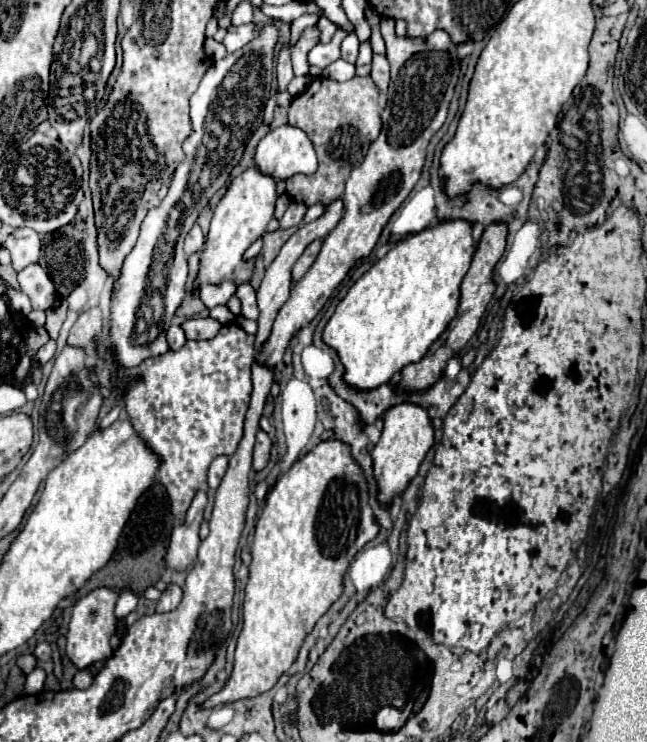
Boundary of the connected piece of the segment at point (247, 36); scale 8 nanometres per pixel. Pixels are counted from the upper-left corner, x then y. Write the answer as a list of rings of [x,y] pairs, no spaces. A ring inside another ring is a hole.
[[[243,24],[243,26],[229,26],[227,34],[223,38],[223,44],[227,48],[227,52],[235,52],[239,48],[243,48],[247,42],[251,42],[255,38],[257,30],[253,24]]]

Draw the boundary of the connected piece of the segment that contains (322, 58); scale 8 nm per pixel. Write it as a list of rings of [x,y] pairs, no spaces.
[[[337,30],[337,34],[331,38],[331,42],[327,42],[327,44],[317,44],[311,52],[309,52],[309,64],[315,64],[315,66],[319,66],[319,68],[327,68],[329,64],[333,64],[335,60],[339,60],[341,58],[341,50],[339,50],[339,46],[341,46],[341,40],[345,38],[347,34],[343,32],[343,30]]]

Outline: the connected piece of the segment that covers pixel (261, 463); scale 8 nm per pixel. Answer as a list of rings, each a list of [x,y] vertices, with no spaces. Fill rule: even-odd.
[[[263,430],[257,432],[257,442],[255,442],[255,450],[253,450],[253,470],[259,472],[267,466],[269,462],[269,456],[271,456],[271,436]]]

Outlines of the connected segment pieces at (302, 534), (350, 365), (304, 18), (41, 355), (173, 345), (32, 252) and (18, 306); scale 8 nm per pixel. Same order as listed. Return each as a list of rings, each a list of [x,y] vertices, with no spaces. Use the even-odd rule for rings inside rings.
[[[339,440],[317,444],[307,456],[297,460],[267,494],[265,508],[255,526],[251,548],[253,562],[249,566],[251,574],[243,598],[243,630],[237,638],[233,670],[227,684],[217,694],[209,696],[201,708],[215,708],[237,702],[241,698],[263,694],[271,690],[297,660],[305,636],[341,596],[343,576],[351,560],[379,532],[379,526],[375,524],[373,512],[367,504],[367,496],[369,494],[363,472],[349,456],[349,446]]]
[[[439,222],[419,234],[399,240],[393,250],[377,260],[371,270],[349,288],[347,296],[337,304],[335,314],[323,330],[323,342],[337,352],[345,368],[343,380],[349,386],[357,388],[359,392],[375,390],[377,386],[387,384],[407,364],[419,362],[429,352],[431,344],[443,334],[443,330],[457,314],[459,286],[471,266],[475,252],[473,244],[473,226],[469,222]]]
[[[323,11],[319,13],[313,13],[313,14],[304,14],[297,19],[293,20],[291,22],[290,28],[291,28],[291,40],[290,40],[290,46],[293,46],[295,42],[299,39],[299,36],[305,30],[305,28],[308,26],[308,24],[315,24],[318,19],[323,16]]]
[[[49,340],[39,352],[37,352],[37,362],[43,366],[43,364],[47,364],[51,358],[53,358],[53,354],[55,354],[55,340]]]
[[[177,324],[175,326],[169,326],[169,330],[167,330],[167,342],[169,342],[169,348],[171,350],[179,350],[187,342],[181,326],[177,326]]]
[[[19,228],[15,230],[5,244],[1,244],[9,250],[11,258],[13,258],[13,268],[19,272],[25,266],[33,264],[39,260],[41,254],[41,238],[37,232],[33,232],[31,228]]]
[[[9,290],[7,296],[9,296],[9,302],[11,302],[11,308],[17,314],[19,312],[29,312],[29,300],[27,300],[27,296],[21,290]]]

